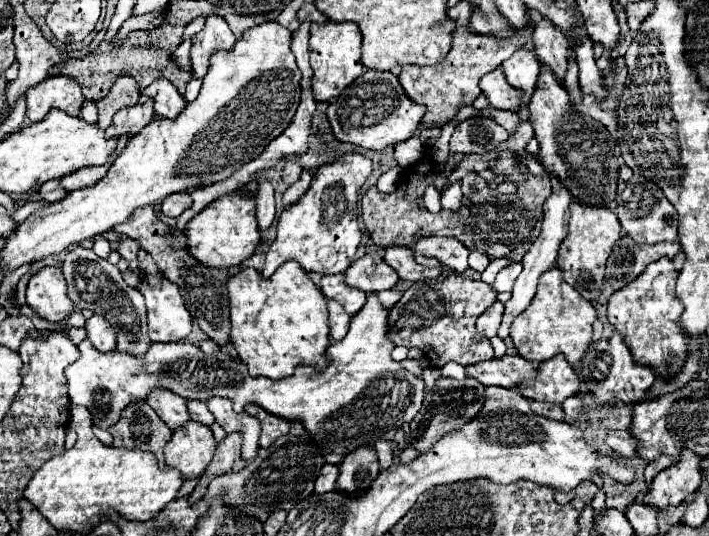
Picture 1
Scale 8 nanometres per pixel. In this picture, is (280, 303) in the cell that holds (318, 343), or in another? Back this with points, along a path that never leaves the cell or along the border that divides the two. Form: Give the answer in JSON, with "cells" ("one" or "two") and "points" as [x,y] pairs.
{"cells":"one","points":[[317,350],[291,338]]}

